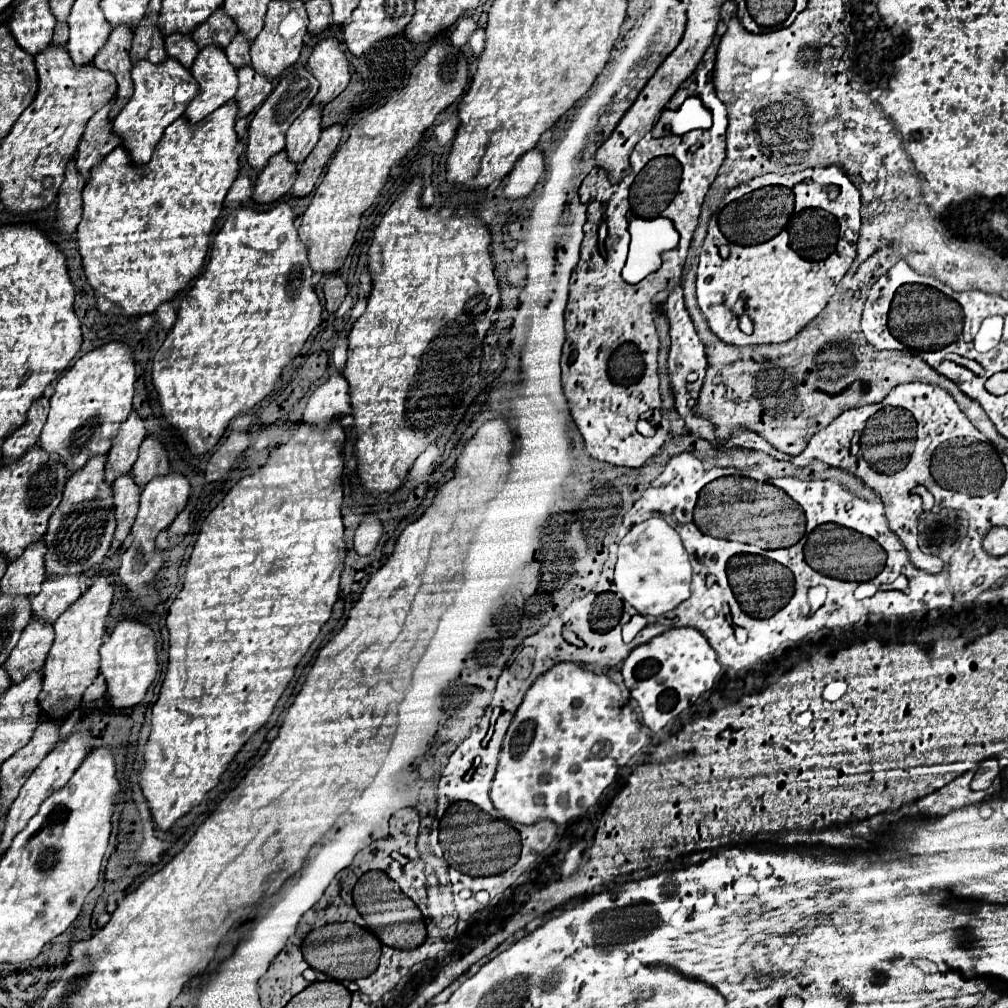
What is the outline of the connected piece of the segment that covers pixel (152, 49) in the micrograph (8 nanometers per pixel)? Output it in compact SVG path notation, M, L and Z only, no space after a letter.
M149 15L135 29L133 47L131 47L133 61L143 59L143 57L153 63L159 63L159 61L163 61L163 57L167 57L165 47L163 47L163 33L157 25L153 25Z

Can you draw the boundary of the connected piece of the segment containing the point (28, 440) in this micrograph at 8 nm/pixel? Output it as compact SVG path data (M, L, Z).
M43 395L31 405L27 421L5 439L3 455L7 461L15 461L17 457L21 457L29 447L33 447L39 441L39 433L45 425L47 411L49 411L49 399Z

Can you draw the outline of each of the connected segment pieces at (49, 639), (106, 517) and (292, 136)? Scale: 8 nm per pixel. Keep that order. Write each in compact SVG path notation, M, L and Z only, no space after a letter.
M31 621L23 629L17 647L11 651L11 657L5 661L5 669L11 673L11 681L21 681L27 673L41 669L45 657L53 645L53 625L47 621Z
M107 455L91 457L79 473L73 473L65 485L63 499L49 519L49 529L43 537L49 551L45 555L47 575L55 573L81 573L99 565L111 545L115 531L113 489L103 477Z
M311 103L287 131L287 155L295 163L303 163L321 135L321 111L323 105Z

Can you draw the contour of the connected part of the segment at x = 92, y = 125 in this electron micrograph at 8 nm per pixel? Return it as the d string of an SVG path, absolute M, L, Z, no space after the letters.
M113 99L87 121L83 141L79 143L79 149L77 149L77 157L75 157L77 169L87 179L89 179L89 169L97 165L111 149L115 149L121 143L119 135L113 133L113 121L109 119L111 105L113 105Z

